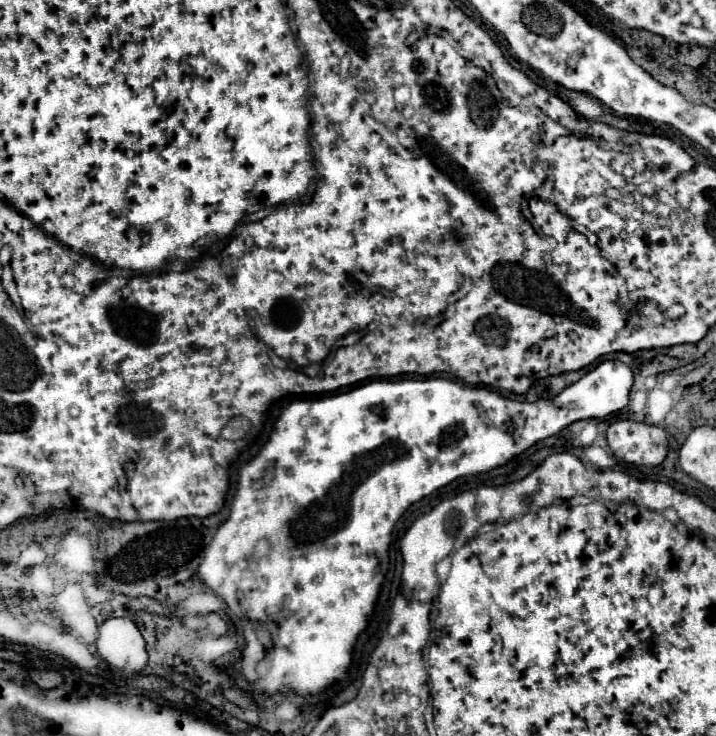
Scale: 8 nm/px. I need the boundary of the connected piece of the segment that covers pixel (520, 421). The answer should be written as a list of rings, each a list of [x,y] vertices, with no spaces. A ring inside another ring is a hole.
[[[607,359],[599,363],[593,371],[583,375],[577,383],[565,387],[559,395],[551,399],[539,399],[535,403],[527,401],[515,401],[507,399],[491,389],[485,387],[467,387],[461,383],[455,383],[451,379],[403,379],[403,381],[371,381],[365,385],[359,385],[347,393],[337,393],[329,395],[323,399],[313,399],[313,401],[291,401],[275,421],[275,427],[271,431],[269,441],[265,447],[257,453],[253,461],[243,465],[239,469],[239,487],[237,495],[231,503],[231,513],[229,519],[217,529],[211,545],[205,549],[205,559],[199,565],[199,577],[227,603],[227,607],[241,619],[243,623],[243,637],[245,637],[245,647],[243,647],[243,659],[237,663],[237,669],[253,683],[255,689],[261,689],[265,693],[275,693],[279,689],[291,689],[299,695],[307,693],[319,693],[327,689],[333,681],[339,681],[345,677],[347,667],[351,663],[351,651],[357,641],[357,635],[367,627],[367,619],[373,613],[373,605],[379,595],[381,581],[384,580],[384,560],[389,560],[389,543],[391,543],[393,525],[397,519],[403,515],[403,511],[423,499],[425,495],[433,493],[439,487],[445,487],[447,483],[455,481],[457,477],[465,475],[477,475],[491,471],[507,459],[523,453],[529,449],[535,441],[551,437],[571,425],[573,421],[579,419],[603,419],[609,413],[615,413],[623,409],[629,401],[629,391],[633,385],[633,373],[631,369],[621,363]]]

